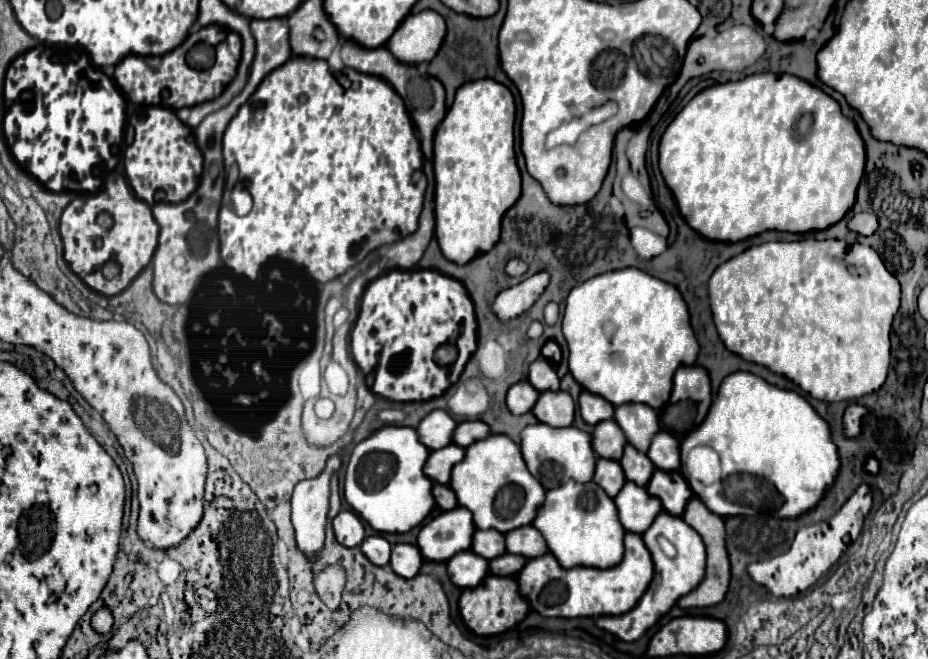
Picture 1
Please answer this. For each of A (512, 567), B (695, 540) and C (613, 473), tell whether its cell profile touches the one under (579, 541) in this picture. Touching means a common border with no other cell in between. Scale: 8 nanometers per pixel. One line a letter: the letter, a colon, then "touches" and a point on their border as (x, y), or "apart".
A: apart
B: apart
C: touches (603, 489)

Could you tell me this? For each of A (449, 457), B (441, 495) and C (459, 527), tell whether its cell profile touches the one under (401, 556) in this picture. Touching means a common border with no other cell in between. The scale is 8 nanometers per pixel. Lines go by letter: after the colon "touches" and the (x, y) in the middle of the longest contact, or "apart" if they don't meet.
A: apart
B: apart
C: touches (420, 551)

